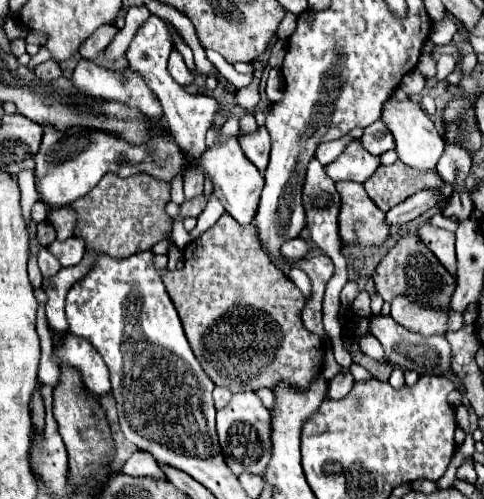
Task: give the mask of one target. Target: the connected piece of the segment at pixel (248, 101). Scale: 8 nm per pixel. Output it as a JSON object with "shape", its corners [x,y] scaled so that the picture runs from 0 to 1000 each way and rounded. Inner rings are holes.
{"shape":[[[529,140],[523,148],[521,164],[506,176],[494,180],[483,206],[506,216],[510,222],[523,220],[537,200],[535,166],[541,140]]]}

